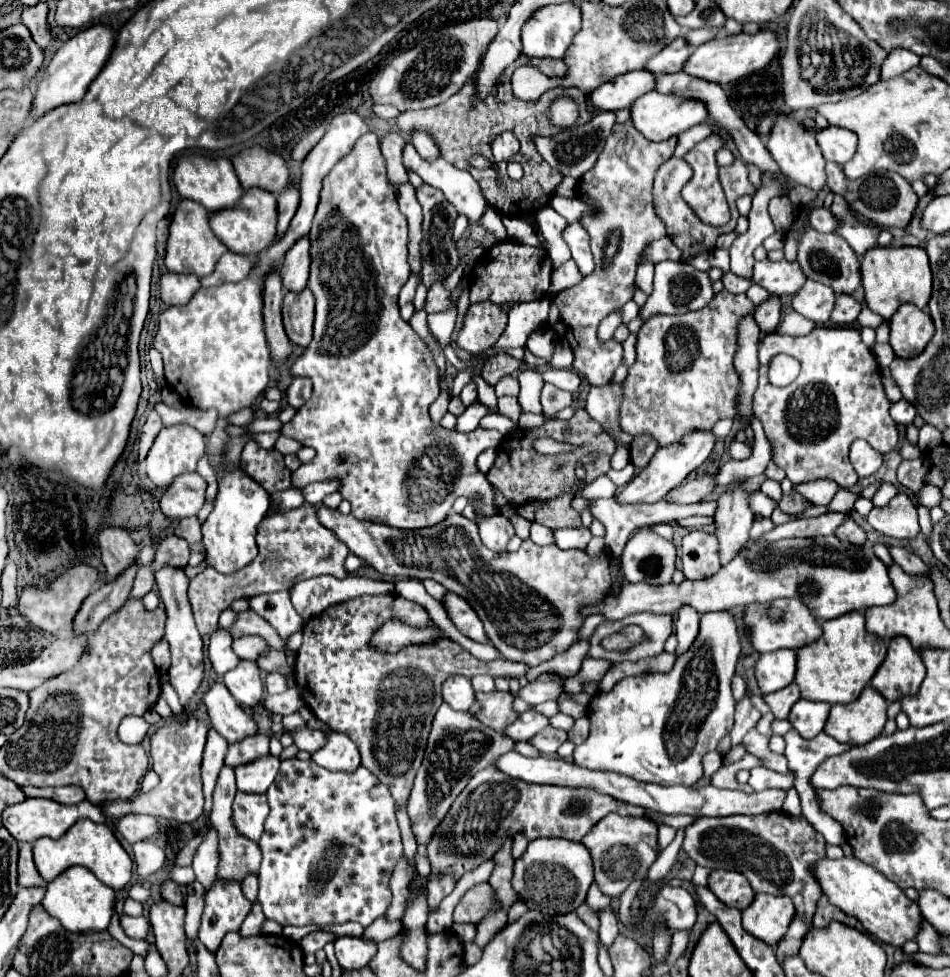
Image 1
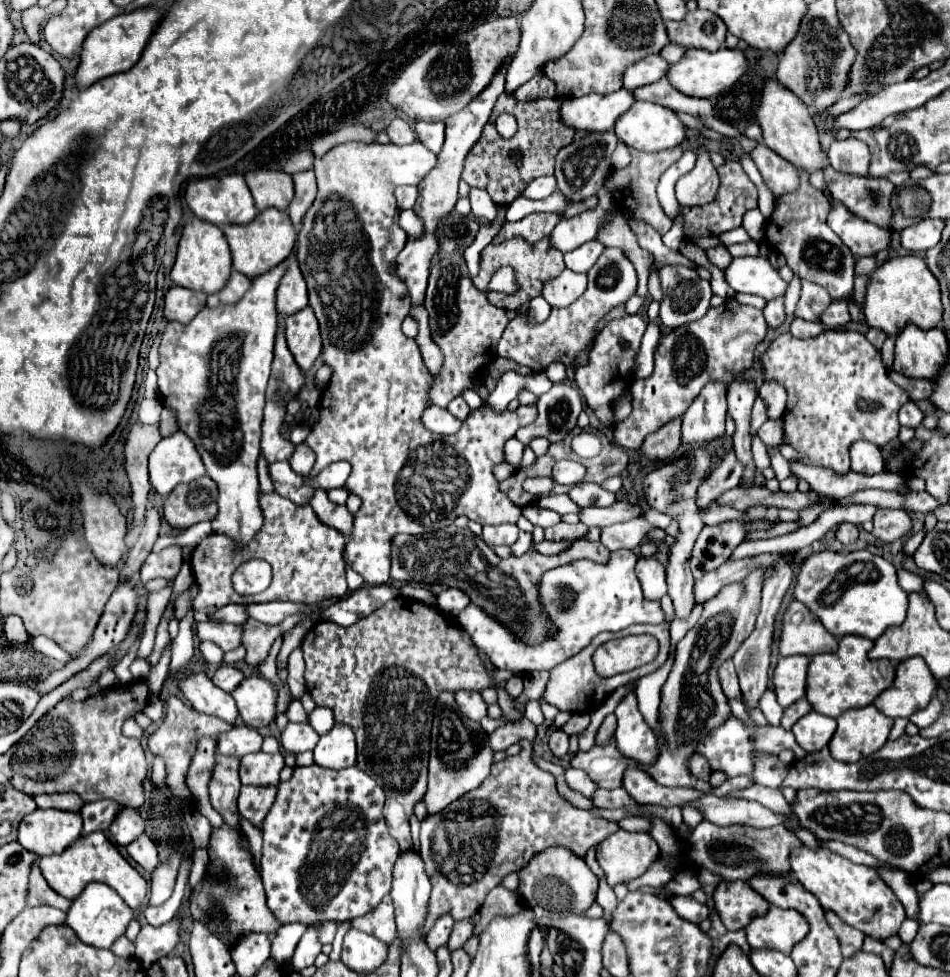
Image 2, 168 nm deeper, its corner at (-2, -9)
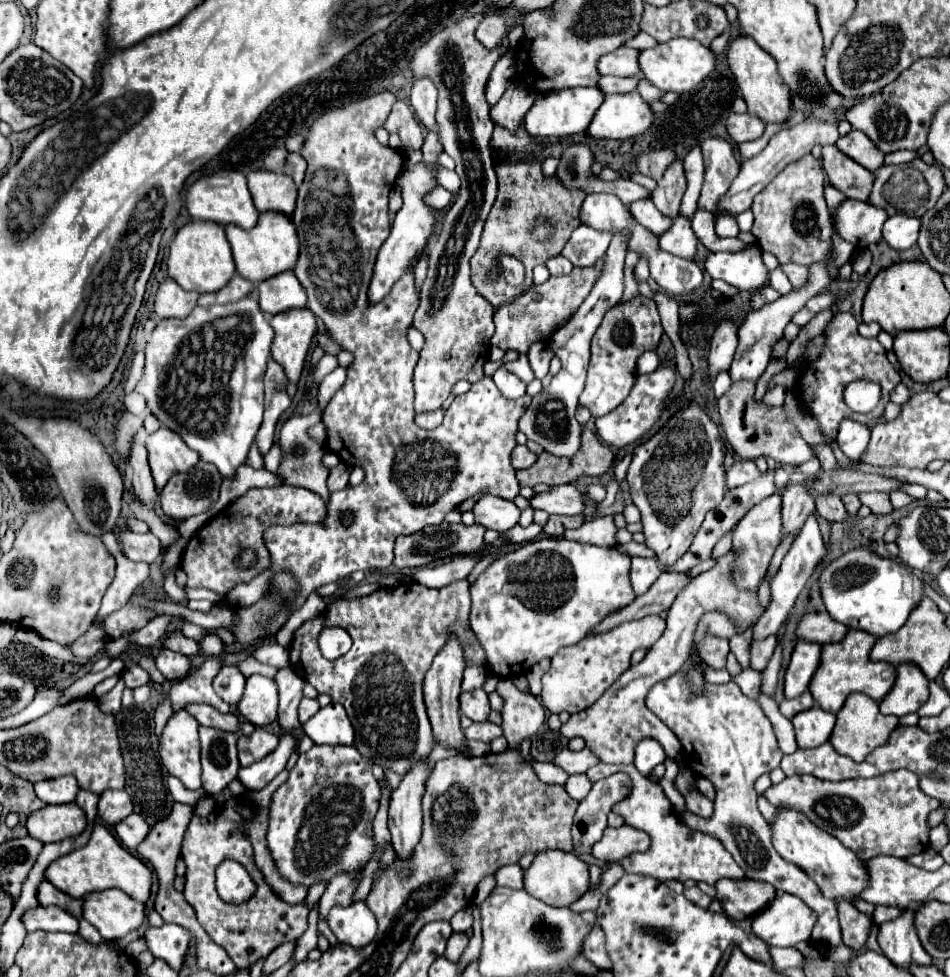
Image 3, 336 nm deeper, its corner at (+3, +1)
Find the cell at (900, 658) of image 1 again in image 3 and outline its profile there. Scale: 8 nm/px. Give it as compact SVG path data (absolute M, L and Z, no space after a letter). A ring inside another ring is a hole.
M900 665L898 677L892 691L880 701L880 711L884 715L908 715L916 713L920 705L928 701L928 679L916 665Z

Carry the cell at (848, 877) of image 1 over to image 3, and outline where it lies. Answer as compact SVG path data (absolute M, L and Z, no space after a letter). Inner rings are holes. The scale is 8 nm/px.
M778 807L776 817L770 821L772 827L772 843L776 851L790 863L796 863L802 867L818 885L824 897L832 899L844 899L848 903L858 901L858 893L868 885L868 873L864 861L856 857L848 847L840 845L836 837L824 833L820 827L812 825L808 817L796 809Z

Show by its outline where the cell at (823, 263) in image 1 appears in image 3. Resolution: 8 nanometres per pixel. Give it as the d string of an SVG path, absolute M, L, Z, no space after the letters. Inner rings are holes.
M806 155L786 165L770 185L754 197L752 233L762 251L772 253L780 263L800 263L806 267L824 259L832 237L832 221L822 193L824 181L826 177L820 161Z

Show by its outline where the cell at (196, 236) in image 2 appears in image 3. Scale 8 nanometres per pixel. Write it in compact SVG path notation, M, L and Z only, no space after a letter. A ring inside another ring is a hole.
M192 221L178 229L170 243L168 253L168 275L186 291L212 293L222 289L234 277L234 259L230 253L230 243L226 241L224 225L212 221Z

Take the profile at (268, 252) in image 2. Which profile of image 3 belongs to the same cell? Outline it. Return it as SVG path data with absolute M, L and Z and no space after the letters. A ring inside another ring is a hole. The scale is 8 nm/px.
M262 213L258 219L258 225L254 229L240 229L236 225L226 227L226 237L232 245L232 255L236 261L236 271L246 277L248 281L260 283L266 279L272 279L284 271L292 271L298 261L298 235L296 225L290 217L284 217L282 213Z

